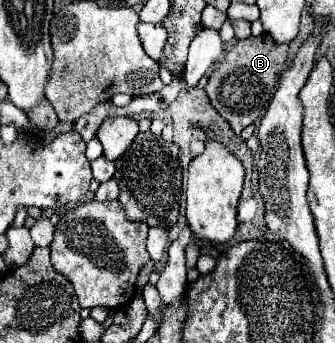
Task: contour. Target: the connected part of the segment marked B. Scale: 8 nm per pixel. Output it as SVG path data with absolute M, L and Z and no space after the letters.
M269 34L261 36L249 36L245 40L239 40L223 58L223 62L213 70L205 92L213 104L213 108L229 122L231 130L235 134L241 134L241 130L249 124L253 124L257 118L261 118L269 106L269 100L273 98L273 92L277 90L279 76L287 68L287 46L277 44Z

